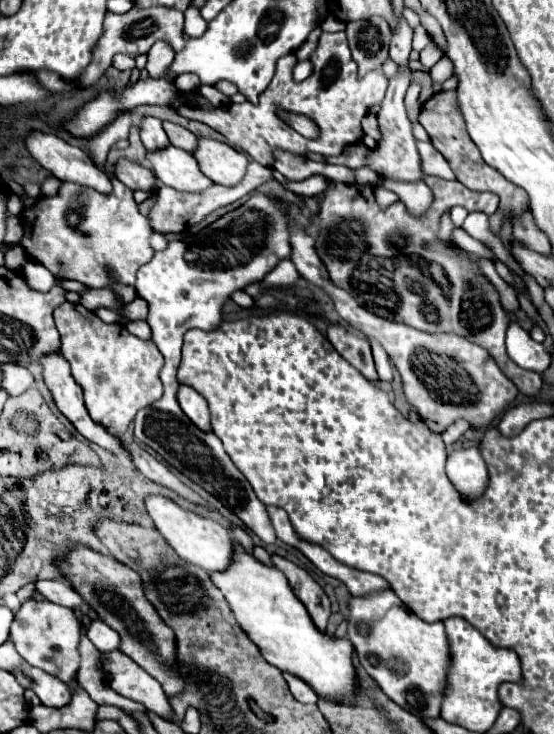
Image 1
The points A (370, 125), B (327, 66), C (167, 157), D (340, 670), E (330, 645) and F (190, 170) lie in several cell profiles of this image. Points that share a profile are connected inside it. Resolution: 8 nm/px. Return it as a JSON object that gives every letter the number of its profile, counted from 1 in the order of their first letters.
{"A":1,"B":2,"C":3,"D":4,"E":4,"F":3}

